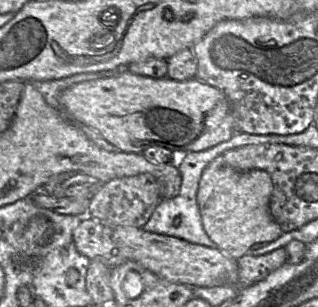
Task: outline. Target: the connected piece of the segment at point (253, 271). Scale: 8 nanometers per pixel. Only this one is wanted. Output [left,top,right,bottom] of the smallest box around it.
[236,248,287,290]

